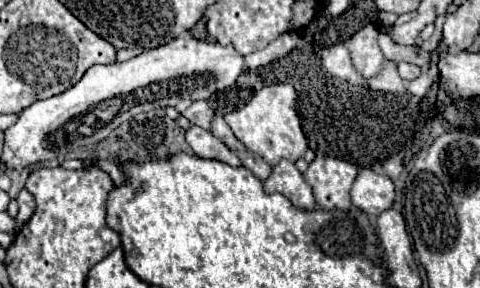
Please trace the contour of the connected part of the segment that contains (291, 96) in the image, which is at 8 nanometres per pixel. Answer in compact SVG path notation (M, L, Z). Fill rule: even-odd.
M275 83L259 89L241 109L227 113L225 121L247 149L261 155L269 165L277 165L281 159L297 161L307 151L307 139L297 115L297 89L291 83Z

